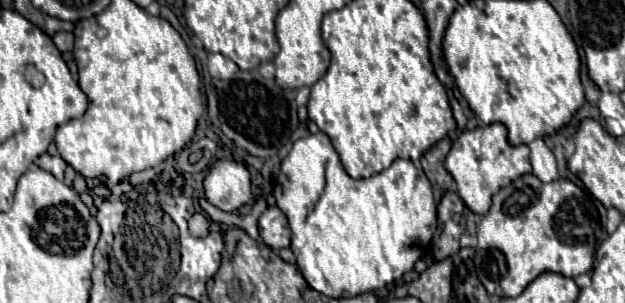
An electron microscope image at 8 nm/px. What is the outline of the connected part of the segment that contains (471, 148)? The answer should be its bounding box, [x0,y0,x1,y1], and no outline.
[445,123,531,215]

